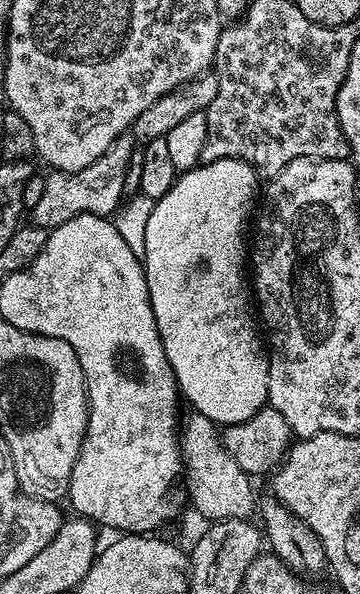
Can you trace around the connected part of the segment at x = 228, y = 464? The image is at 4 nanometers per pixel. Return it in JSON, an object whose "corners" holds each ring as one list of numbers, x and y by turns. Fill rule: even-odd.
{"corners":[[197,413,185,416,180,427,184,486,189,506,195,507,206,521,219,519,250,519,256,511,256,490,251,476,246,474,230,454,222,448,219,428,209,419]]}

